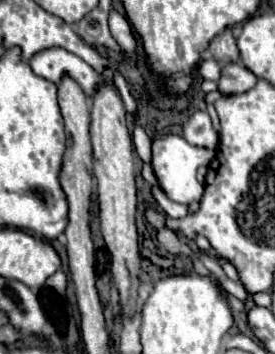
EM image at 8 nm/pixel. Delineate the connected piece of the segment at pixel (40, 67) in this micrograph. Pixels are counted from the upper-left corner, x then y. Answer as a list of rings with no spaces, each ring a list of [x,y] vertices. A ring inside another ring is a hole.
[[[59,47],[39,51],[37,55],[33,55],[29,65],[31,65],[35,75],[49,79],[55,85],[61,83],[61,79],[65,75],[69,75],[71,79],[75,79],[83,87],[83,91],[87,95],[95,93],[99,79],[101,79],[99,73],[95,73],[95,69],[91,65],[87,65],[81,57],[73,55],[71,51],[59,49]]]

